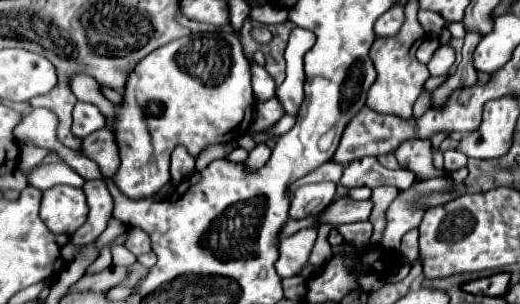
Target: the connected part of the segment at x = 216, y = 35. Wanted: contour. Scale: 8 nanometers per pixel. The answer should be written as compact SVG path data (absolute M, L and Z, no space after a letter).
M232 31L194 33L174 39L146 55L126 83L124 107L116 117L116 141L120 147L120 169L116 171L116 187L128 199L146 199L156 195L170 181L170 153L176 145L184 145L194 157L208 143L236 141L252 123L254 91L250 83L250 63L244 57L240 39Z

